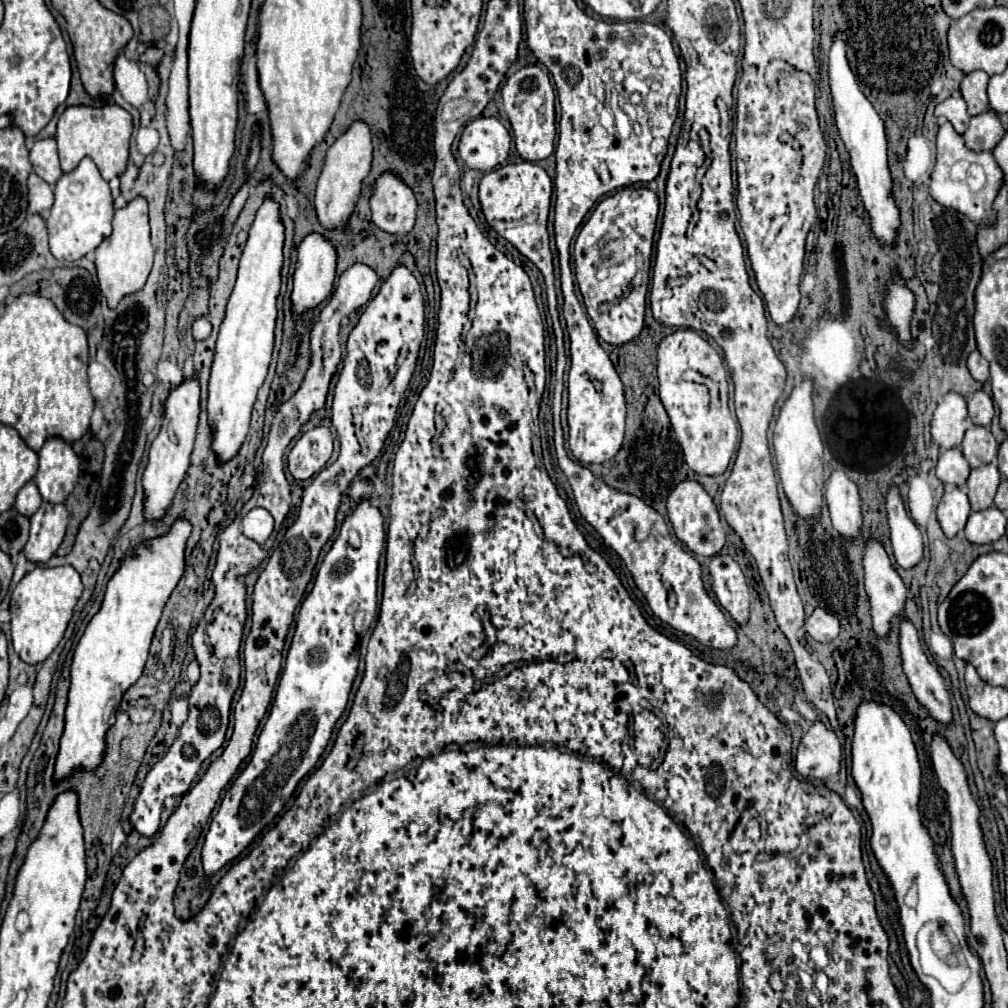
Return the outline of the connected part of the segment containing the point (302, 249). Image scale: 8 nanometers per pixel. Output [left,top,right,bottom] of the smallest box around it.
[292,233,336,317]

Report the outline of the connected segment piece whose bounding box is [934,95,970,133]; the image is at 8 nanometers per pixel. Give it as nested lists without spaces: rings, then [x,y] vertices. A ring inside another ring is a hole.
[[[952,95],[946,101],[942,101],[936,107],[936,117],[944,117],[952,123],[952,127],[956,129],[956,133],[964,133],[970,121],[970,115],[966,111],[966,101],[960,95]]]

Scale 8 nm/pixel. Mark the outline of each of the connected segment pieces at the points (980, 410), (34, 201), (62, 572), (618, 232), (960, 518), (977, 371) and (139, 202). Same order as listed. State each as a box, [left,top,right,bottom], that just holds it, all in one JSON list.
[[968,391,994,427],[28,173,54,213],[12,565,82,663],[574,187,659,345],[938,487,970,537],[968,351,988,383],[94,197,154,307]]

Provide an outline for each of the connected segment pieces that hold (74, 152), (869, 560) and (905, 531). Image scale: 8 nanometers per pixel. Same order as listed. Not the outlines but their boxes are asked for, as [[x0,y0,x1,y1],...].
[[58,103,132,181],[864,541,906,639],[886,487,924,569]]

